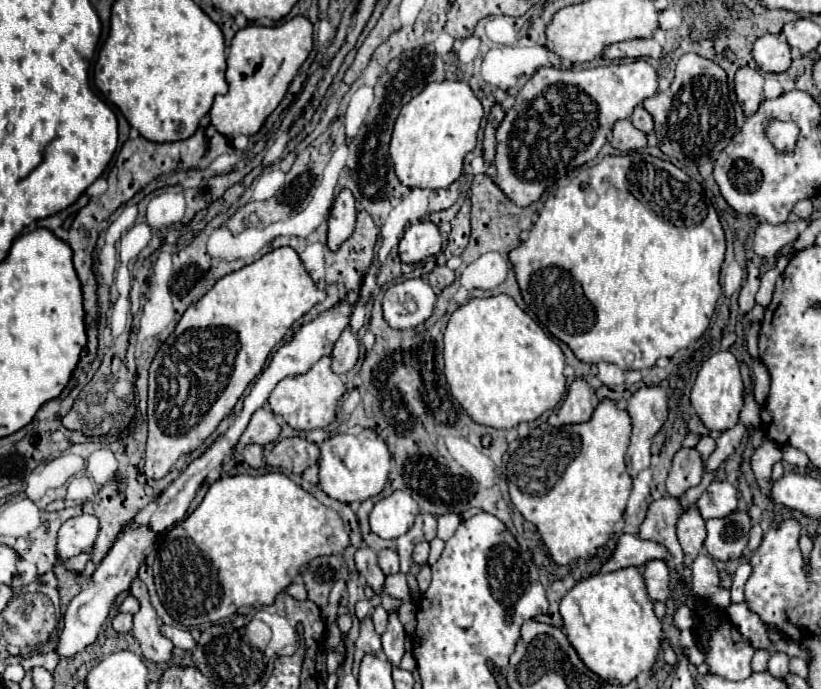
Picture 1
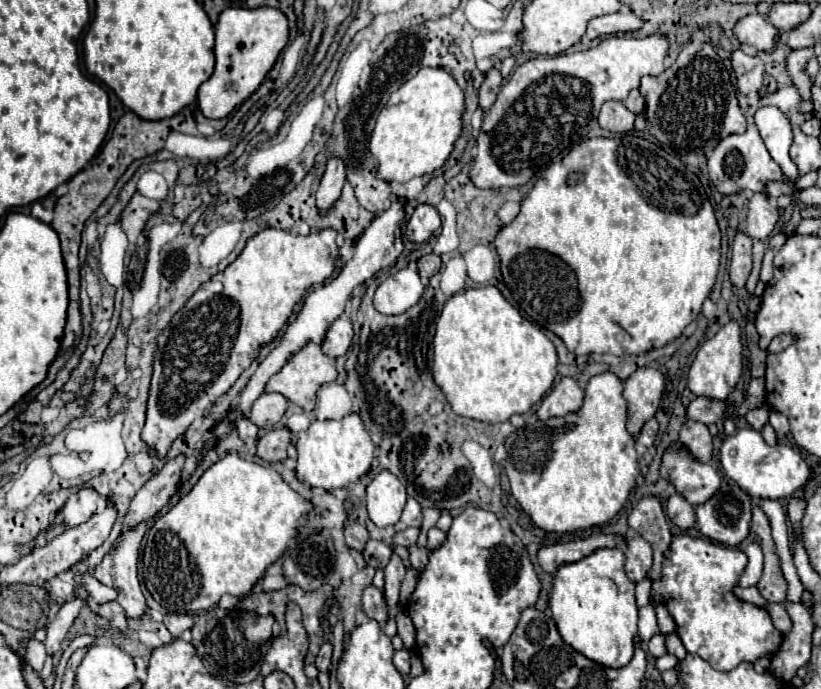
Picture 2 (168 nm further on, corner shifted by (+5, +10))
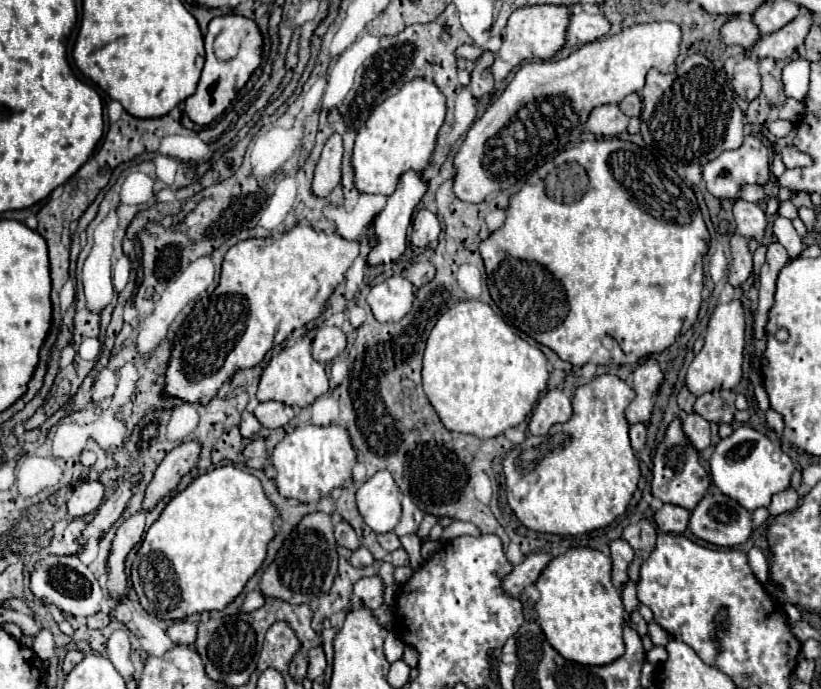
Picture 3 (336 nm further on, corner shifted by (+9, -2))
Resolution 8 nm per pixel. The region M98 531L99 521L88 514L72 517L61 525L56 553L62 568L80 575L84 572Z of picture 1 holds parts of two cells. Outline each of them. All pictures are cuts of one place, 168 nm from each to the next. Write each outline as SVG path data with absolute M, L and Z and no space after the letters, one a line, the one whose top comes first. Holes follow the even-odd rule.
M83 514L65 521L58 532L58 560L67 562L79 554L90 552L98 538L98 531L99 521L94 515Z
M90 552L82 553L77 555L75 558L67 560L67 562L59 561L60 565L62 565L62 568L68 571L75 572L77 574L83 573L86 563L90 559Z

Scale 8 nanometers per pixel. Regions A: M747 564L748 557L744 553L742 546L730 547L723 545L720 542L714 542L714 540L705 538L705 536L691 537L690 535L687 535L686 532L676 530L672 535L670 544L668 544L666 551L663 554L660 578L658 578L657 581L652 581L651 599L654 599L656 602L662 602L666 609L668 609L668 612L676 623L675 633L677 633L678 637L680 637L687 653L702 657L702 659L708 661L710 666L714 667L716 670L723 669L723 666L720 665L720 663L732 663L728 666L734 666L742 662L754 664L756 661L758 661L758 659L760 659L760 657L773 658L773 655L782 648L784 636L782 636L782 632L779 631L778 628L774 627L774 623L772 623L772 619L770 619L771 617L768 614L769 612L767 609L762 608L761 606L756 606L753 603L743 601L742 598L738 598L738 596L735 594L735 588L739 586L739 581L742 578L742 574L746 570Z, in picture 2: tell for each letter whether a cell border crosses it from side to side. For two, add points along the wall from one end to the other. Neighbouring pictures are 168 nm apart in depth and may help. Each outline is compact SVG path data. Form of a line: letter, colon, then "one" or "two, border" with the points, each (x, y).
A: one

